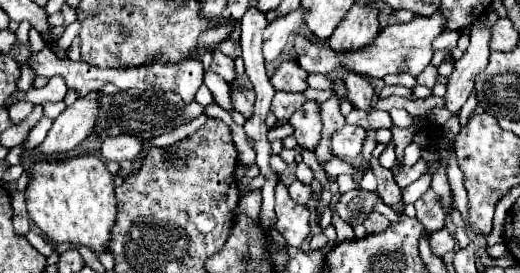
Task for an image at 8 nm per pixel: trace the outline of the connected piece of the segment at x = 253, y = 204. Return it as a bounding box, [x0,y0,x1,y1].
[238,191,262,221]

